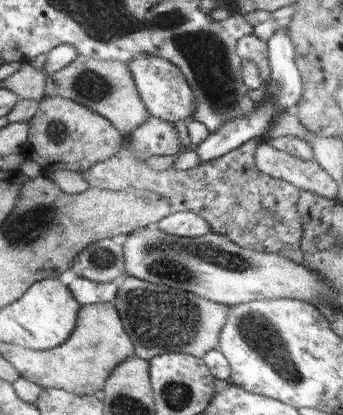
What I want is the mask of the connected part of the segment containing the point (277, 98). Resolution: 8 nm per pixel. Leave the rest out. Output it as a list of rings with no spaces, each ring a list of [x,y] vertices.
[[[280,29],[266,44],[268,47],[268,66],[269,73],[264,85],[266,92],[262,101],[255,103],[254,110],[246,117],[236,117],[222,125],[218,130],[209,132],[207,138],[197,146],[197,153],[200,155],[202,164],[216,160],[226,153],[232,152],[240,145],[251,140],[265,140],[267,131],[273,126],[286,111],[294,111],[299,104],[302,94],[302,82],[300,72],[295,64],[295,50],[292,46],[293,40],[286,34],[285,30]]]

